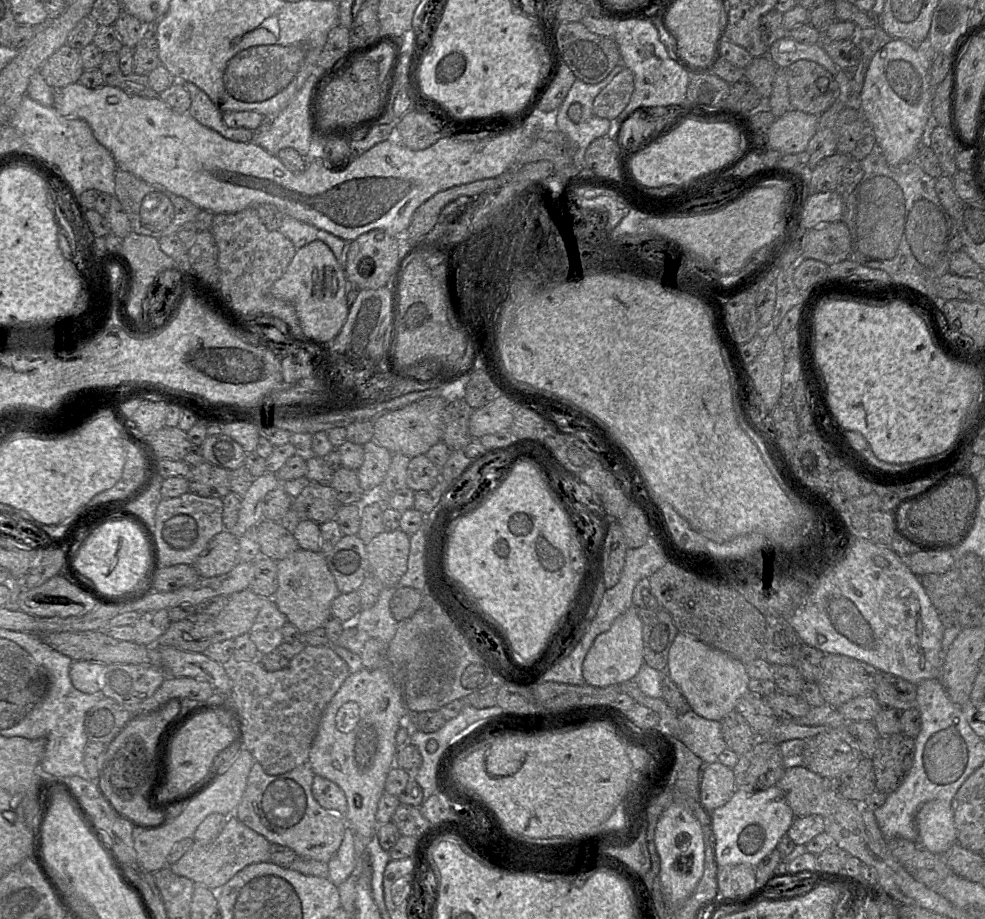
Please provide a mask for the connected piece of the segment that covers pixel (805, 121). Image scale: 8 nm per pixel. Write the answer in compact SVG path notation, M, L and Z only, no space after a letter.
M791 109L777 117L767 131L768 147L782 155L806 151L816 133L818 116Z

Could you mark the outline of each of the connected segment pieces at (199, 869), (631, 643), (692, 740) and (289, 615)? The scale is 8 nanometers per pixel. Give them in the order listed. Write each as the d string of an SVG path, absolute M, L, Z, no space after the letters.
M230 815L223 830L214 841L208 844L195 841L192 848L172 864L170 869L174 874L186 877L194 884L218 891L246 866L270 862L270 845L271 843L265 837L246 826L235 815Z
M632 603L632 606L626 612L615 619L608 631L596 637L582 666L583 677L587 684L595 687L608 687L609 685L621 684L634 679L637 675L641 666L644 664L642 622L638 615L638 609L644 608L637 608Z
M692 709L678 715L676 737L705 764L718 762L719 755L727 748L721 722L706 719Z
M299 548L277 563L278 588L273 600L278 609L302 634L324 627L331 618L332 602L340 594L327 565L325 554Z

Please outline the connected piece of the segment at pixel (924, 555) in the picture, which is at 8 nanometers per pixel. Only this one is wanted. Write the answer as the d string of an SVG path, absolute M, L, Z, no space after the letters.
M948 549L938 552L923 552L919 550L919 552L909 557L902 558L906 560L908 567L916 576L943 574L955 568L953 551L955 550Z

